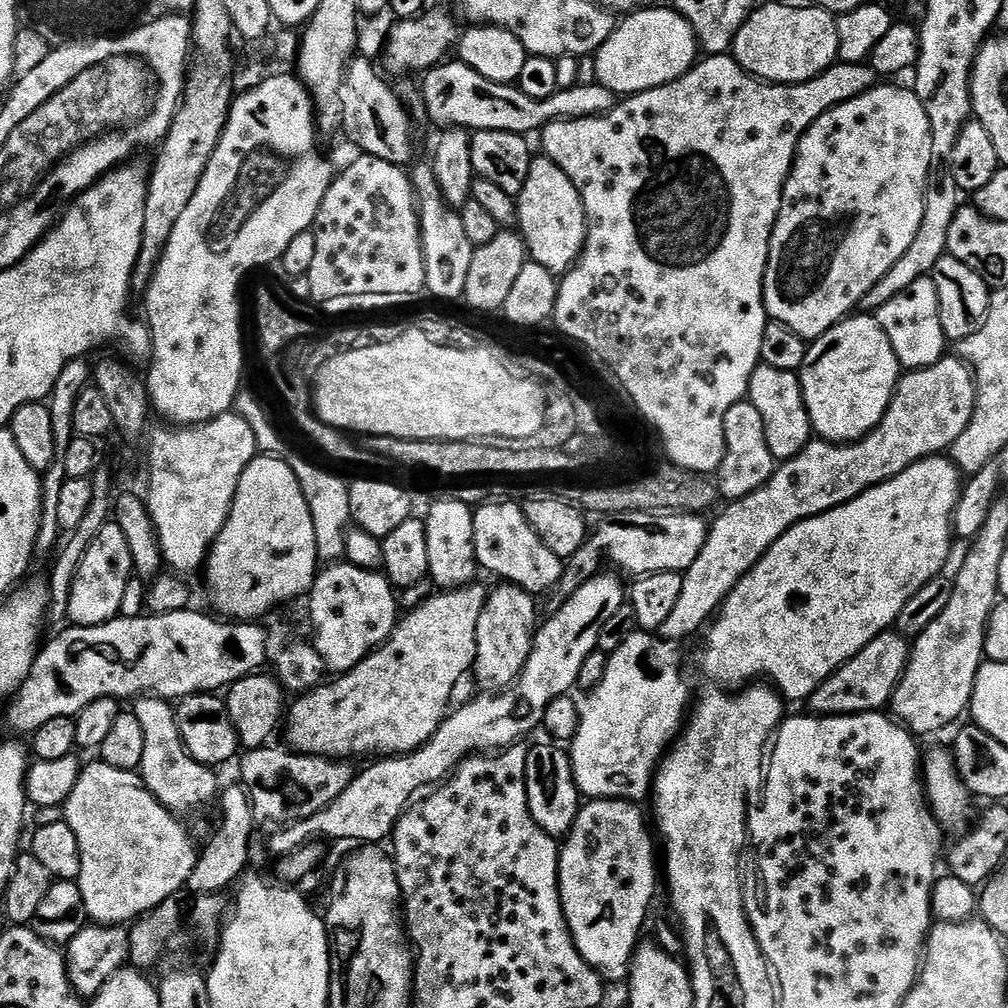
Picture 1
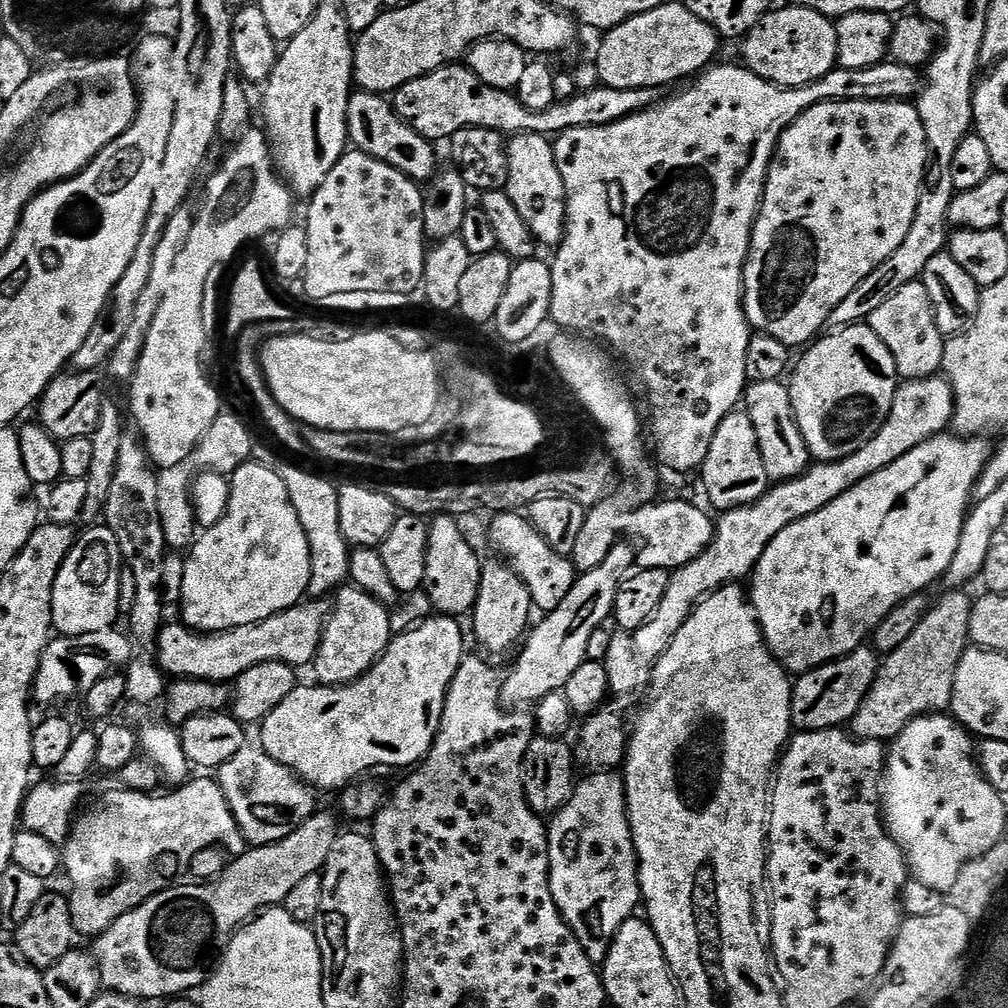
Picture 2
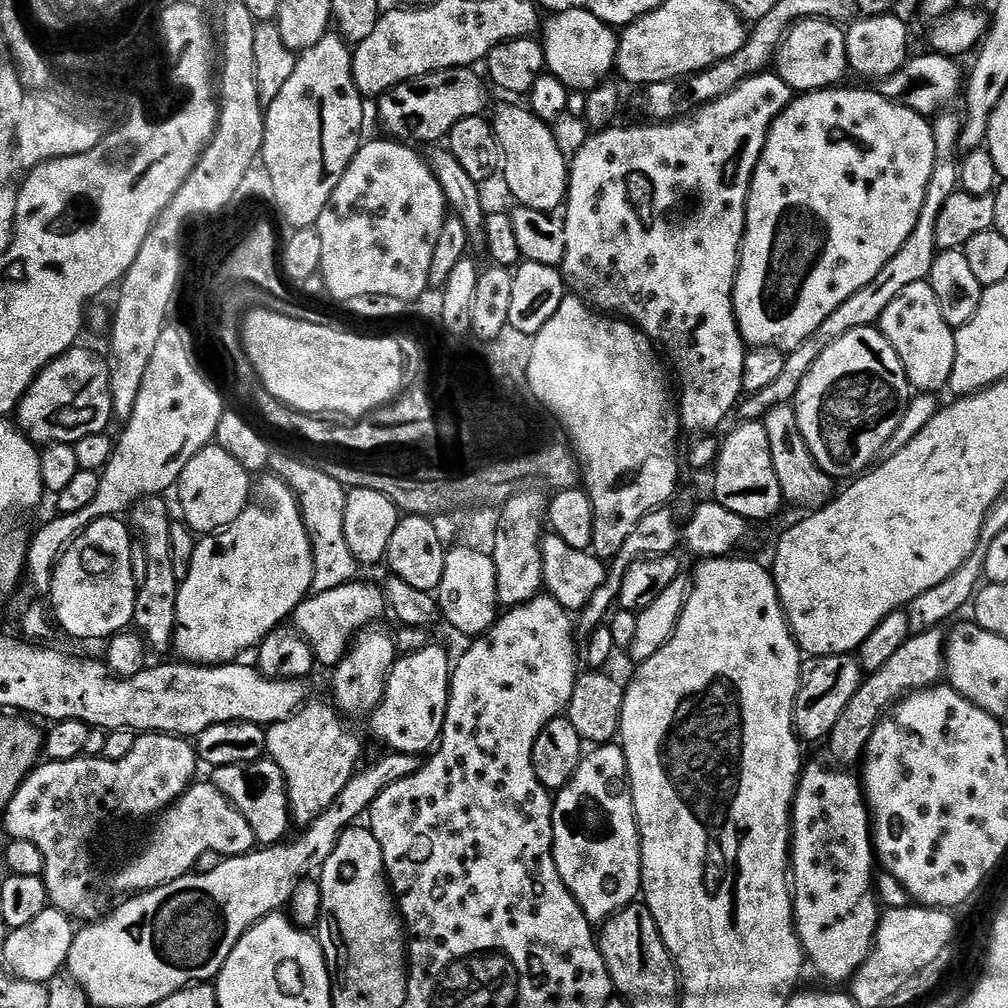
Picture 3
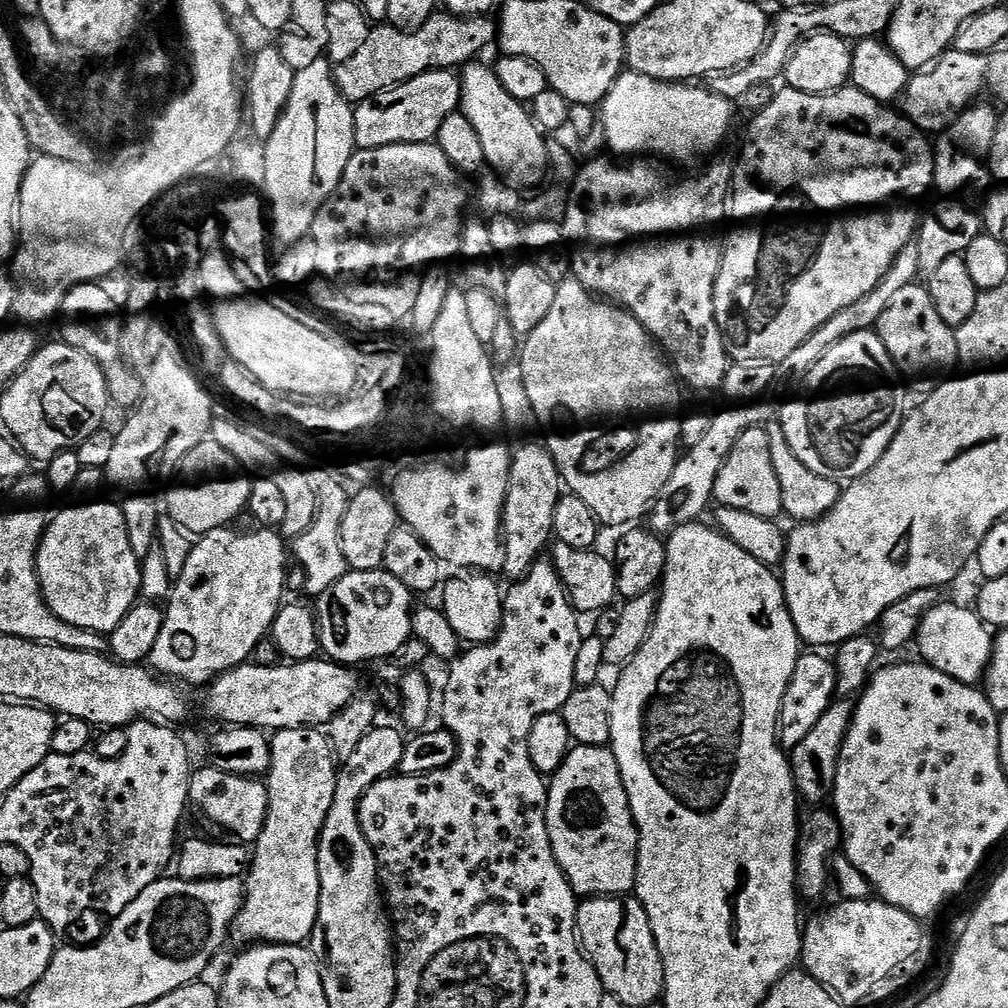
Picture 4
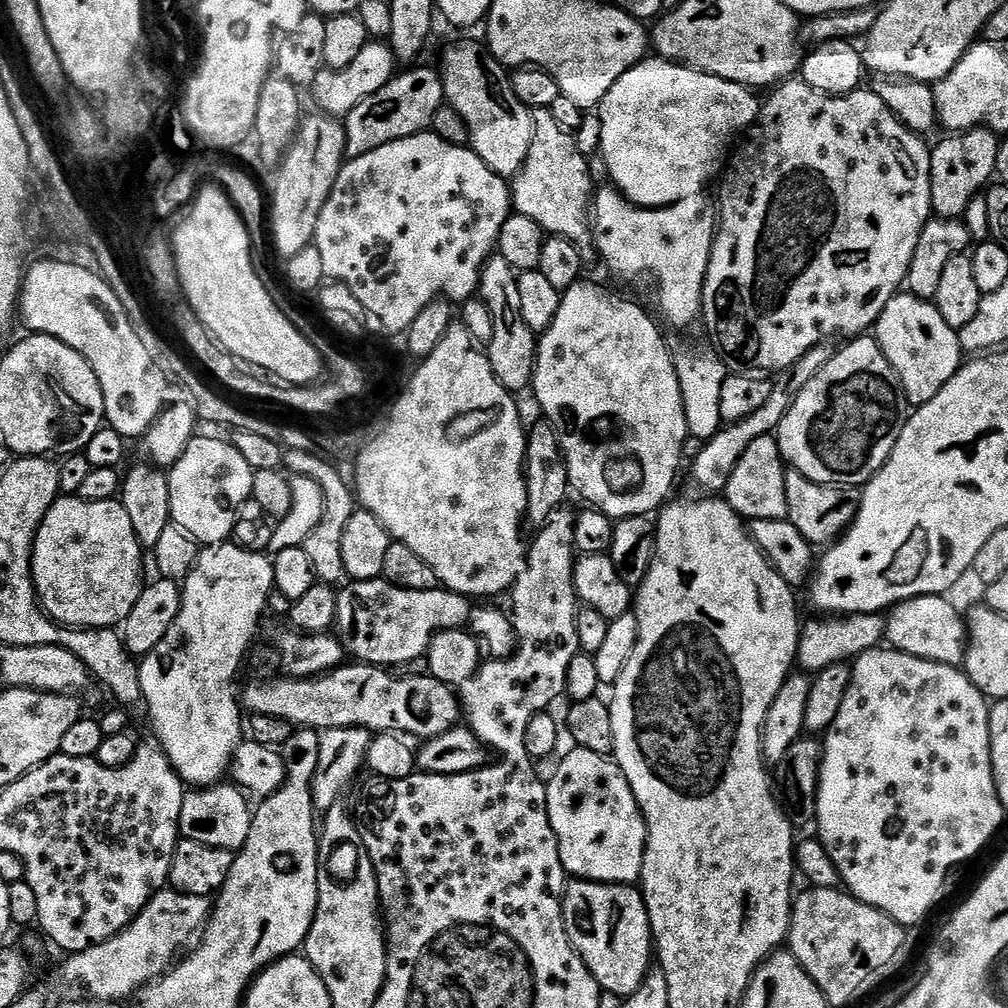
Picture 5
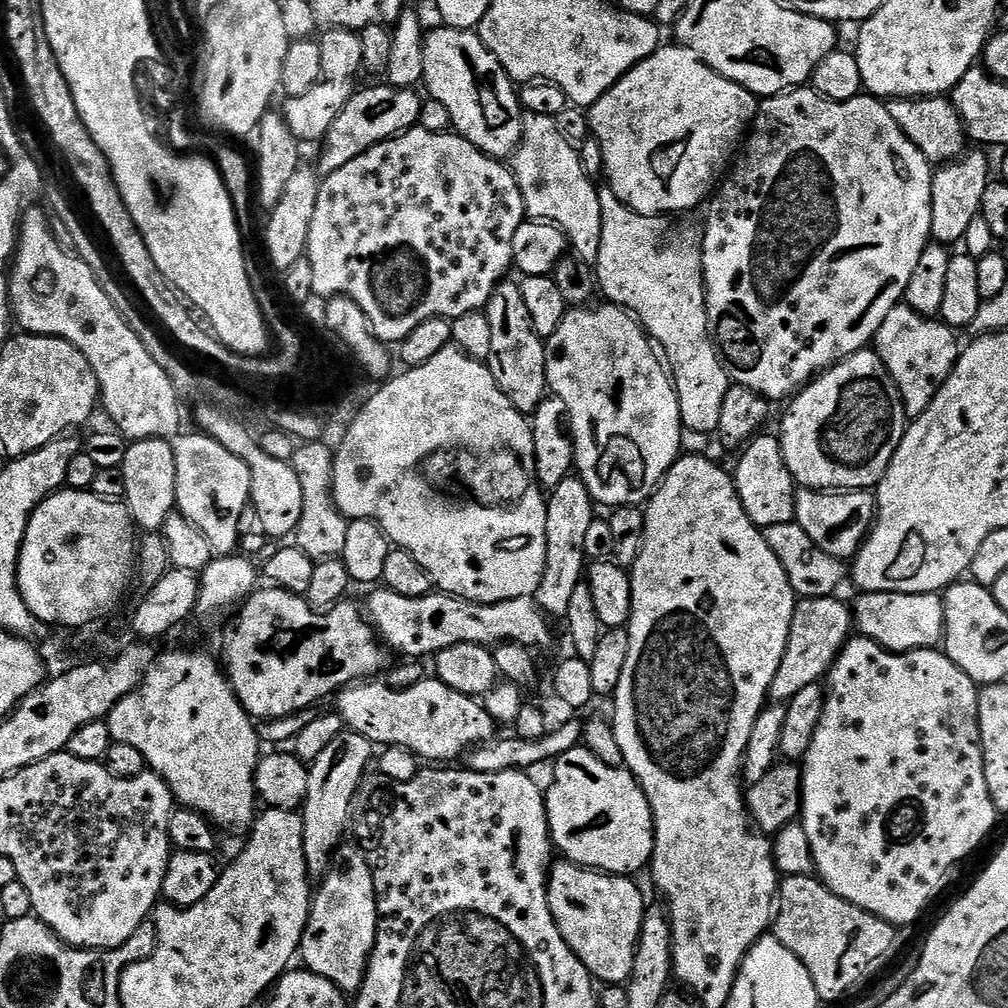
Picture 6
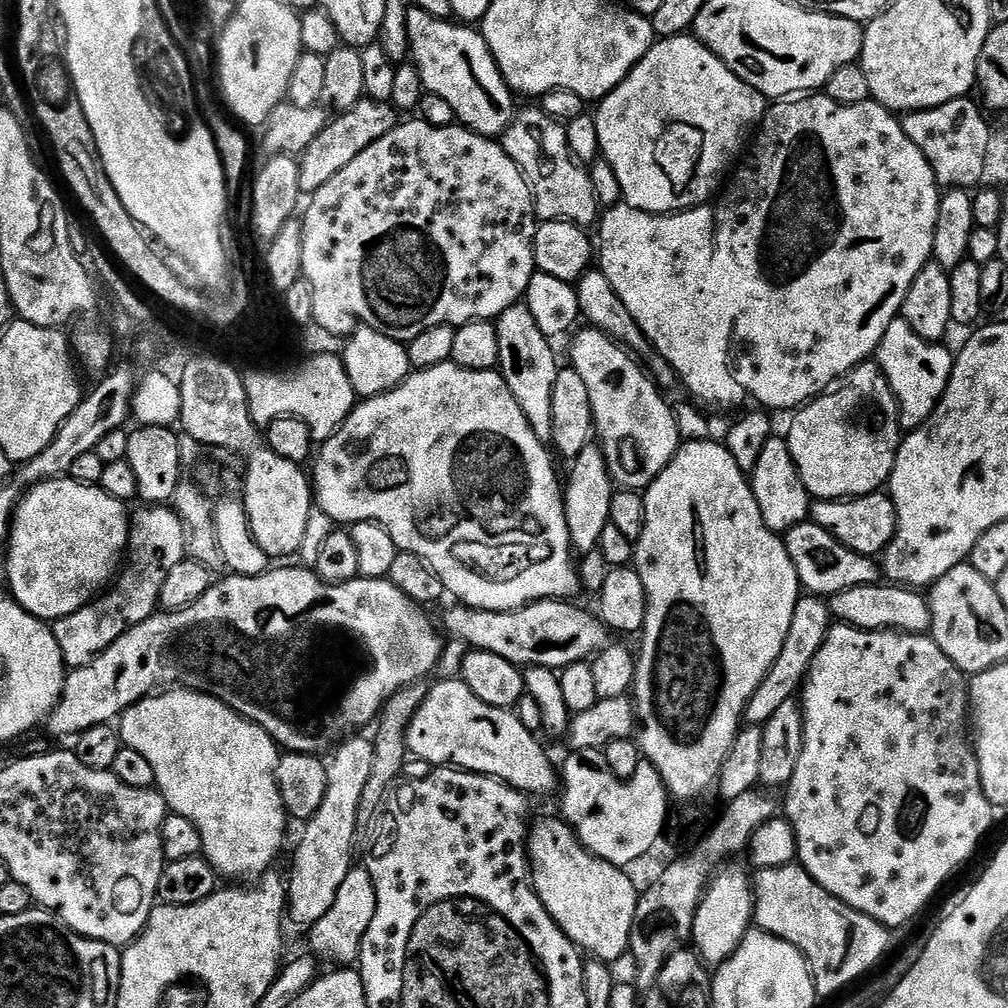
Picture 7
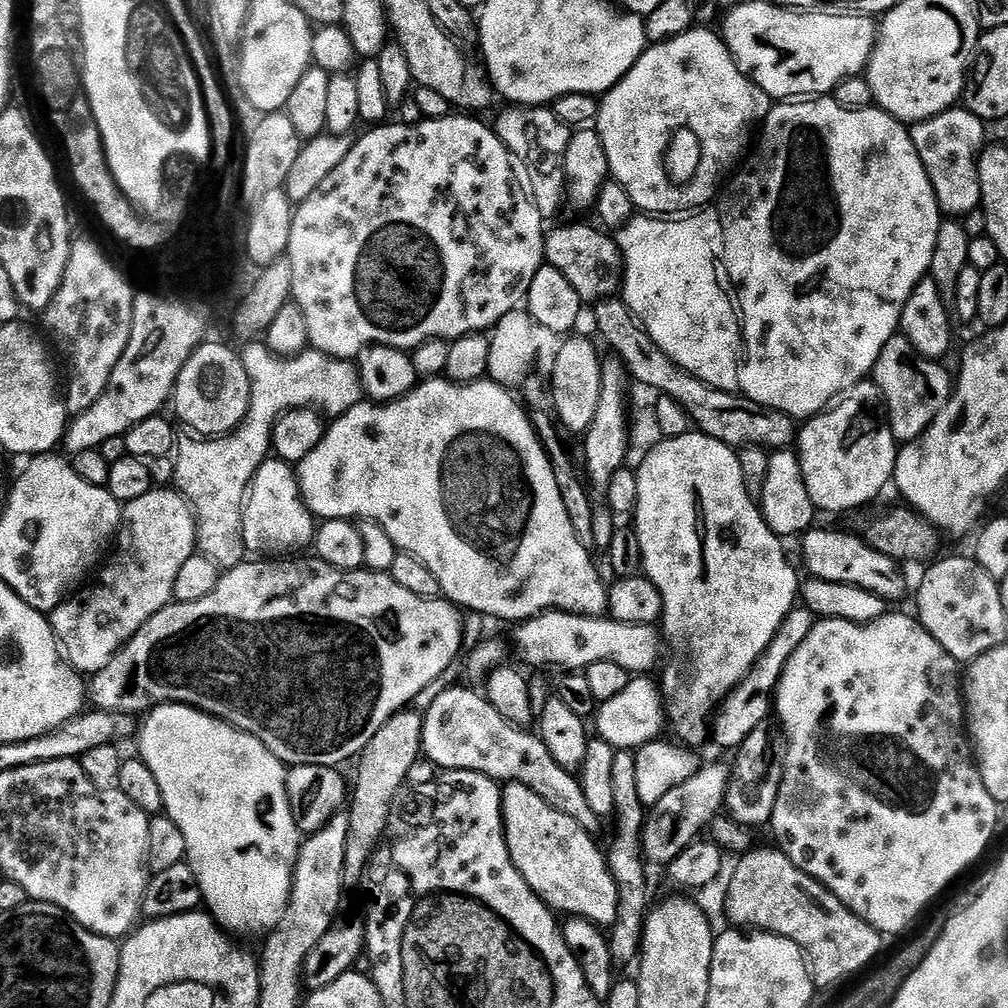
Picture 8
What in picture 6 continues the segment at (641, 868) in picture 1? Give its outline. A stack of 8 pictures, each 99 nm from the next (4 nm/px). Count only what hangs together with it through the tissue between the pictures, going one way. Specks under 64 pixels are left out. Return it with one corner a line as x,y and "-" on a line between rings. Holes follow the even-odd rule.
585,746
571,748
566,754
559,756
555,763
555,781
546,792
546,799
548,829
552,831
552,843
558,849
559,855
573,864
595,868
597,872
610,872
614,876
631,877
647,869
656,841
656,823
652,820
650,802
635,776
627,767
615,768
600,761

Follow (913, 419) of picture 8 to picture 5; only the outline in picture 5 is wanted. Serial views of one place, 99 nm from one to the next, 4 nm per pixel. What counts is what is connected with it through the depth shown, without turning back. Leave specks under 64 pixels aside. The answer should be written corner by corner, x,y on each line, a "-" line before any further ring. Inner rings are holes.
898,294
886,302
886,310
882,310
874,325
874,339
882,354
886,354
886,362
898,374
904,396
912,406
930,402
954,378
962,363
959,331
942,318
933,301
911,294

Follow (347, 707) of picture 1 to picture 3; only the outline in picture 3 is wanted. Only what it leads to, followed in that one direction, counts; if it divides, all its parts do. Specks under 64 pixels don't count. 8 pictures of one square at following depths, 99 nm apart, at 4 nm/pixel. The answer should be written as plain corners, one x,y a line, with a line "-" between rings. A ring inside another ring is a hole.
431,642
424,649
401,655
390,670
384,696
372,712
372,732
388,752
420,756
433,751
440,743
448,709
450,660
448,652
-
314,700
306,702
290,718
277,724
267,725
264,733
268,743
267,759
273,760
278,766
278,770
282,770
288,787
288,811
291,819
295,823
297,820
300,826
314,823
328,809
330,802
334,802
334,798
338,798
338,794
342,794
342,790
350,782
350,778
356,775
358,765
361,763
360,740
343,724
345,721
342,719
341,713
337,712
331,703
323,704
320,700

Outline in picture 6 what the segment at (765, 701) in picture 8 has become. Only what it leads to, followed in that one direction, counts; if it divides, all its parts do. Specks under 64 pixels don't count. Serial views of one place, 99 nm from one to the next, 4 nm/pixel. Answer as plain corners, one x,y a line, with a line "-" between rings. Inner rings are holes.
839,595
806,597
797,599
794,618
790,622
790,638
786,642
786,654
782,654
782,666
774,674
774,682
768,691
769,701
787,702
802,690
802,686
820,684
832,669
832,663
840,656
854,632
854,612
839,600

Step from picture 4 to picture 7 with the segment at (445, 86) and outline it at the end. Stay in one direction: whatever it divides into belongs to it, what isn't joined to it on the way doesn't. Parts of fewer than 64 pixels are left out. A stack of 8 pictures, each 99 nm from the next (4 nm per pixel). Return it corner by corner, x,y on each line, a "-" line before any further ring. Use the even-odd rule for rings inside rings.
369,98
360,100
350,110
339,113
324,127
322,134
318,134
318,138
314,138
314,142
310,142
310,146
306,146
304,151
299,153
298,182
301,193
311,194
318,190
318,186
326,186
326,182
330,182
330,178
334,178
338,170
343,170
349,162
354,162
354,158
358,158
358,154
362,154
366,146
390,134
390,130
395,128
397,123
398,113
391,103

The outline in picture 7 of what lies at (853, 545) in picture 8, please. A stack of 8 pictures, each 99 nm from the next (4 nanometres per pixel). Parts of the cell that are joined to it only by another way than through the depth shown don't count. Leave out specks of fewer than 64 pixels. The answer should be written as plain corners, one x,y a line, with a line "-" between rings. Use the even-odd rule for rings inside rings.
810,520
783,533
782,539
790,554
790,562
794,562
794,570
798,570
801,587
813,595
833,596
858,585
877,584
881,579
882,570
875,559
842,546

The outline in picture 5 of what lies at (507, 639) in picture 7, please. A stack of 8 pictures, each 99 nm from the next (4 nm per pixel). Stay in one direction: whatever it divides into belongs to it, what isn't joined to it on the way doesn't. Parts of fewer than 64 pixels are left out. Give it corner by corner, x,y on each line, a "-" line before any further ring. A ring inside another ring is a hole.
383,578
379,580
353,580
345,583
337,591
334,632
340,645
344,647
345,653
353,661
377,666
391,666
410,662
411,659
425,655
434,634
438,634
442,630
464,628
471,621
473,611
474,604
469,597
461,596
458,592
449,592
440,586
430,590
406,590
394,586

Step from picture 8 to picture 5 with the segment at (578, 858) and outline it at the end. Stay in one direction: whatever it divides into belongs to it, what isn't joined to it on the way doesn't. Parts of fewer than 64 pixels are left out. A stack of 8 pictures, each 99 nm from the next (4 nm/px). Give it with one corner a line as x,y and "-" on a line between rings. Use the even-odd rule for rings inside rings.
573,879
564,890
564,925
572,949
580,955
582,962
603,991
627,998
640,989
646,974
654,964
654,941
650,918
639,887

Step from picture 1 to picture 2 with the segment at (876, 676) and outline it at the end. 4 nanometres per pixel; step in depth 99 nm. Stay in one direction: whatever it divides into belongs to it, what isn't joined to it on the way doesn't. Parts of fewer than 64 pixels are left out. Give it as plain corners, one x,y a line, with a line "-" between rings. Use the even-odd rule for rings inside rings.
856,648
850,655
805,672
795,681
792,690
792,723
797,729
813,732
838,728
847,725
847,720
857,715
882,663
881,657
876,657
877,653
869,648

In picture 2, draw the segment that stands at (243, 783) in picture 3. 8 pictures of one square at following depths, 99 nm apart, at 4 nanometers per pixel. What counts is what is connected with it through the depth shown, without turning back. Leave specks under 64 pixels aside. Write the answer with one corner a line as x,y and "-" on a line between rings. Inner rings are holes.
246,746
218,769
218,781
243,839
252,846
273,844
302,826
317,811
313,789
291,768
279,764
259,746

